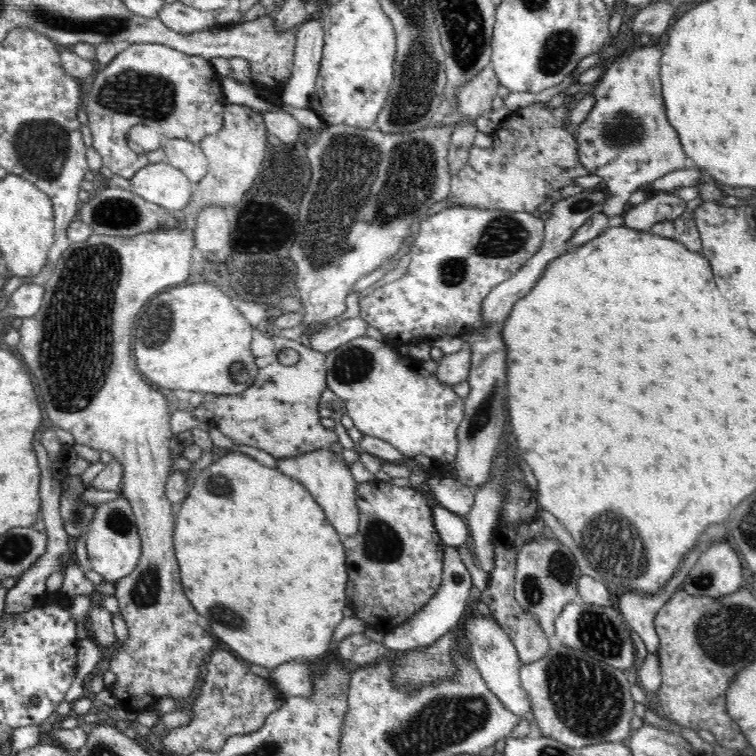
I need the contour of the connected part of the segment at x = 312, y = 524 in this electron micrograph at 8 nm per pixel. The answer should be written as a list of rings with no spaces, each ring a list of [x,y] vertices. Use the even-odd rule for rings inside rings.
[[[238,451],[224,453],[216,457],[211,465],[195,473],[193,486],[189,488],[188,496],[177,507],[179,511],[174,520],[173,544],[185,595],[190,599],[198,614],[202,614],[202,616],[206,616],[206,620],[210,620],[212,632],[224,644],[228,644],[230,650],[234,650],[249,664],[258,664],[258,666],[264,666],[269,670],[278,668],[280,664],[290,662],[290,660],[305,662],[321,660],[324,656],[328,656],[334,630],[342,622],[344,606],[349,602],[349,598],[346,596],[348,582],[346,555],[343,542],[336,529],[326,518],[326,513],[324,513],[322,507],[316,503],[316,499],[302,483],[286,476],[277,468],[262,465],[259,461],[244,453]]]

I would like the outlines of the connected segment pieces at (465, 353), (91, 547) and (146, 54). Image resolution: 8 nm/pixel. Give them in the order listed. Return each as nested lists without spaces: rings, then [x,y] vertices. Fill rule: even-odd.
[[[463,339],[462,348],[458,352],[446,354],[439,360],[437,371],[434,373],[438,382],[446,385],[468,381],[471,367],[471,352]]]
[[[120,496],[96,505],[96,514],[92,516],[92,522],[88,524],[85,543],[91,570],[101,574],[103,580],[116,584],[118,580],[130,576],[142,555],[142,541],[140,541],[136,517],[132,513],[128,499]]]
[[[130,43],[108,65],[98,67],[90,90],[82,94],[82,106],[89,118],[87,125],[92,132],[92,149],[102,157],[102,164],[110,168],[113,174],[130,179],[146,164],[165,161],[166,153],[162,147],[152,152],[146,151],[145,155],[138,155],[128,147],[126,137],[136,124],[157,129],[163,138],[180,138],[193,143],[199,143],[204,136],[218,132],[222,127],[222,108],[226,102],[218,81],[220,76],[214,69],[210,60],[202,56],[188,56],[162,44],[136,43]]]

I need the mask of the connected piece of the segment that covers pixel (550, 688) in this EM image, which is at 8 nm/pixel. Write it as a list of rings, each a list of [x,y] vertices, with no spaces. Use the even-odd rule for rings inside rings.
[[[554,636],[548,637],[549,650],[540,660],[520,666],[520,684],[530,697],[534,723],[537,733],[557,740],[558,743],[574,749],[582,749],[592,744],[626,742],[632,733],[630,720],[634,712],[635,701],[630,691],[627,673],[592,658],[585,651],[570,648]]]

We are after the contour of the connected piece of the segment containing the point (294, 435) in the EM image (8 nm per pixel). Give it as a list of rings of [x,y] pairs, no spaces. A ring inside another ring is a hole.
[[[273,336],[275,349],[270,359],[263,359],[259,363],[258,374],[254,378],[250,388],[238,395],[210,395],[205,394],[202,406],[214,414],[209,424],[218,428],[224,436],[233,440],[240,446],[252,446],[264,452],[270,453],[275,459],[296,457],[306,452],[314,452],[320,448],[332,448],[338,444],[338,436],[332,429],[325,428],[320,423],[319,400],[322,392],[327,388],[326,382],[326,354],[313,349],[306,349],[299,340],[288,340],[288,338]],[[290,348],[298,352],[300,360],[292,366],[286,366],[278,362],[275,357],[278,352]]]

